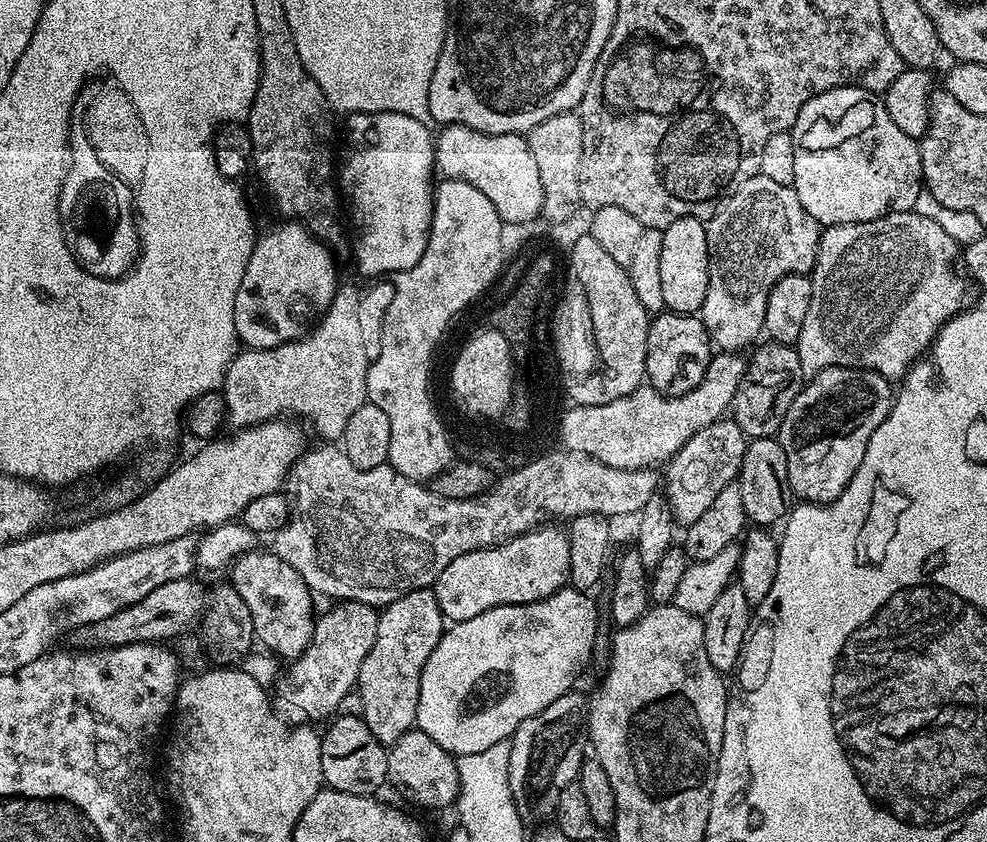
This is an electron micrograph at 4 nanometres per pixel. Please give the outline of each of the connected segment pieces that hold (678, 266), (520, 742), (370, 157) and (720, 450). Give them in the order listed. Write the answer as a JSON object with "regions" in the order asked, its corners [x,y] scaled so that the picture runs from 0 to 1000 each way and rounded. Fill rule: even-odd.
{"regions":[[[[687,259],[672,272],[670,297],[671,350],[678,371],[708,372],[717,343],[717,272],[712,260]]],[[[581,819],[569,824],[569,829],[561,829],[561,834],[557,834],[557,838],[553,838],[548,846],[537,853],[533,853],[533,857],[529,857],[523,863],[523,868],[517,875],[517,882],[516,931],[521,957],[524,958],[524,964],[532,980],[550,980],[562,970],[566,943],[587,923],[588,910],[594,901],[592,888],[594,893],[598,884],[594,827],[591,827],[587,819]]],[[[358,133],[352,139],[353,143],[353,186],[349,190],[349,196],[343,196],[342,200],[342,223],[347,229],[348,236],[349,233],[353,236],[353,242],[357,246],[357,261],[361,265],[361,286],[357,290],[357,304],[361,308],[361,318],[369,328],[389,328],[394,323],[394,325],[400,325],[403,323],[409,323],[412,318],[417,318],[424,311],[424,306],[428,306],[428,302],[432,297],[432,287],[434,286],[434,274],[438,267],[438,234],[440,232],[440,213],[438,214],[438,204],[440,209],[440,196],[442,194],[442,178],[440,175],[440,162],[436,156],[434,158],[435,148],[428,143],[420,143],[415,140],[411,135],[403,135],[402,133]]],[[[730,496],[719,506],[707,511],[676,548],[677,562],[671,565],[671,584],[677,590],[677,600],[681,607],[681,616],[686,624],[696,625],[707,620],[711,610],[736,582],[736,577],[747,574],[752,553],[752,544],[758,533],[759,519],[755,518],[741,496]]]]}

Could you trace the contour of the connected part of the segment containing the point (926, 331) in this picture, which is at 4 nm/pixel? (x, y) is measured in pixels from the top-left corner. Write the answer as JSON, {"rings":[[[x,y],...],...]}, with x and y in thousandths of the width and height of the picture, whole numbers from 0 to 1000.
{"rings":[[[927,249],[919,252],[901,252],[894,259],[886,259],[881,264],[869,264],[868,266],[841,266],[831,277],[831,296],[827,316],[821,324],[823,348],[820,352],[820,367],[817,378],[814,379],[812,395],[804,410],[809,420],[809,430],[813,430],[813,444],[822,449],[838,437],[876,437],[882,442],[892,442],[901,454],[911,452],[919,447],[920,438],[939,419],[954,386],[960,380],[966,380],[972,371],[977,369],[981,356],[982,334],[976,327],[968,328],[965,324],[965,312],[971,309],[971,292],[946,259],[938,259]]]}

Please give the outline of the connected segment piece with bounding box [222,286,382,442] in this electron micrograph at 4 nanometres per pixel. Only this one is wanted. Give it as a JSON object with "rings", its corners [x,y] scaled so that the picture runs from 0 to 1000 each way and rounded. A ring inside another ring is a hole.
{"rings":[[[344,340],[341,341],[338,354],[327,367],[328,376],[325,378],[324,386],[317,392],[316,399],[310,400],[311,398],[309,398],[307,401],[293,404],[292,407],[281,413],[256,413],[254,416],[240,417],[239,424],[231,432],[225,457],[230,502],[232,505],[236,504],[236,510],[242,511],[244,508],[254,508],[257,504],[268,504],[271,499],[278,499],[287,495],[289,492],[299,492],[301,495],[309,494],[316,502],[317,511],[328,521],[325,524],[343,524],[351,511],[351,501],[355,501],[355,492],[359,492],[359,487],[363,487],[363,482],[367,482],[373,475],[373,433],[375,431],[375,413],[373,418],[373,384],[377,380],[377,375],[373,371],[382,369],[381,372],[384,372],[386,366],[387,361],[384,361],[383,357],[365,356],[364,349],[359,343]]]}

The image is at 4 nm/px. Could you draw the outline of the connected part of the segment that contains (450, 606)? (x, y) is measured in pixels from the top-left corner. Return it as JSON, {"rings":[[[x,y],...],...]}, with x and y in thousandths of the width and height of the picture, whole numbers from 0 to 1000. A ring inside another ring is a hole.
{"rings":[[[548,625],[542,632],[522,637],[511,646],[468,658],[444,682],[440,702],[451,738],[484,734],[497,722],[514,717],[536,717],[560,708],[576,692],[578,644],[567,625]],[[563,626],[563,627],[559,627]]]}

